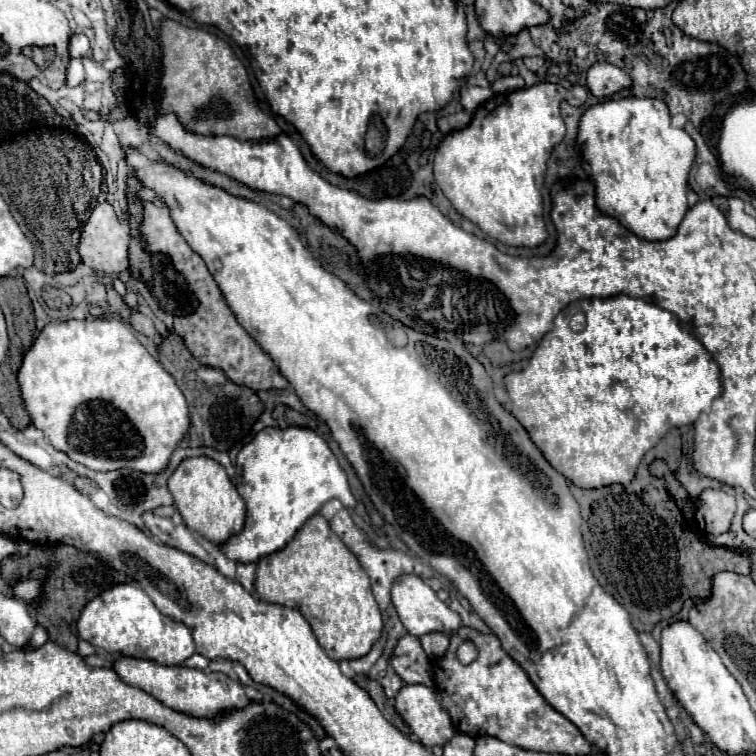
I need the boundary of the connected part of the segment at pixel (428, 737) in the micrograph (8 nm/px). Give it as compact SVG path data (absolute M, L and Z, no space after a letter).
M405 684L397 692L395 710L423 746L443 746L455 736L449 716L441 710L441 704L429 686Z

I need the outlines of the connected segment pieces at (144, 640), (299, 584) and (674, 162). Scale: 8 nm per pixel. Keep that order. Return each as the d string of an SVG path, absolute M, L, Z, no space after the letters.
M117 584L93 598L81 612L77 632L109 654L125 654L135 658L155 660L159 664L181 664L195 654L195 642L185 624L163 618L153 600L135 584Z
M321 514L311 516L297 530L293 540L285 548L259 558L255 592L259 594L261 600L265 600L269 604L281 604L281 606L299 610L305 616L305 620L311 624L319 644L337 662L365 656L371 650L371 646L381 638L383 618L381 618L381 610L373 598L369 576L365 574L365 570L361 570L361 564L357 562L357 558L353 558L353 554L349 554L349 548L341 542L341 538L337 534L333 534L333 530L329 528L329 522Z
M617 98L589 106L577 132L577 144L581 146L583 158L591 166L591 178L595 182L595 204L597 208L619 220L629 232L641 240L667 240L677 232L687 206L687 178L695 160L695 142L681 130L671 126L671 114L663 100L651 98Z

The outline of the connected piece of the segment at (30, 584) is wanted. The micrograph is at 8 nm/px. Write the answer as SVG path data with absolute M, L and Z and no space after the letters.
M25 578L25 582L17 582L17 586L11 588L11 594L13 598L29 602L29 598L37 598L37 594L41 594L41 586L37 586L37 578Z

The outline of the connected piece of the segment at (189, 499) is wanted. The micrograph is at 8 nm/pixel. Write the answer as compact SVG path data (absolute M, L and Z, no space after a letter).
M187 458L179 464L179 468L169 478L169 492L175 498L175 506L179 508L189 530L197 532L205 540L215 546L225 544L231 536L239 534L245 524L245 502L239 496L237 488L231 484L225 468L211 458Z

